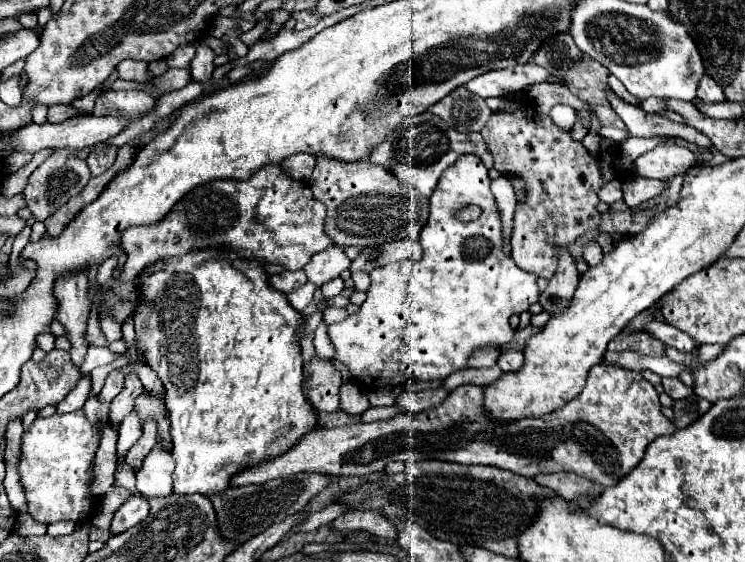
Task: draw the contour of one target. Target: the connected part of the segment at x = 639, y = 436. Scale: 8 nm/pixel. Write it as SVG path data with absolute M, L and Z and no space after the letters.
M599 363L601 367L593 367L587 377L587 385L581 391L581 395L573 401L569 401L565 407L543 415L541 419L519 419L517 423L499 425L493 423L481 405L483 389L477 385L461 385L455 391L449 393L449 397L435 409L423 411L417 415L401 413L389 421L373 421L373 423L355 423L347 427L327 429L317 427L315 431L309 431L291 451L287 451L281 457L263 461L261 465L255 465L239 475L233 477L231 485L251 485L251 483L265 483L269 479L285 477L285 475L297 475L297 473L323 473L323 475L369 475L373 471L385 469L391 461L427 461L427 459L439 459L439 461L453 461L463 465L493 465L507 471L513 471L523 477L535 477L539 473L575 473L579 477L585 477L593 483L599 483L603 487L613 487L623 479L631 469L639 465L639 461L645 455L647 445L661 437L671 435L675 431L675 425L661 413L659 393L655 387L639 373L639 371L625 371L621 367L613 367L607 363Z

